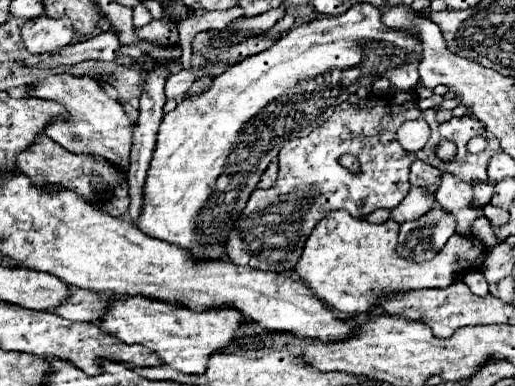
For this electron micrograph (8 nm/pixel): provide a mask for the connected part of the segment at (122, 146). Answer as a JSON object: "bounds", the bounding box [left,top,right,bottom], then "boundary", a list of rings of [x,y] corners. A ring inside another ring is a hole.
{"bounds":[27,73,133,169],"boundary":[[[69,73],[49,75],[43,81],[31,83],[27,95],[35,95],[41,99],[57,101],[65,107],[67,117],[59,117],[51,121],[43,133],[63,145],[69,151],[89,153],[95,157],[103,157],[111,161],[113,165],[119,165],[123,169],[129,167],[129,151],[131,151],[131,133],[133,133],[133,121],[127,119],[125,109],[119,101],[111,99],[105,89],[91,77],[73,77]]]}

